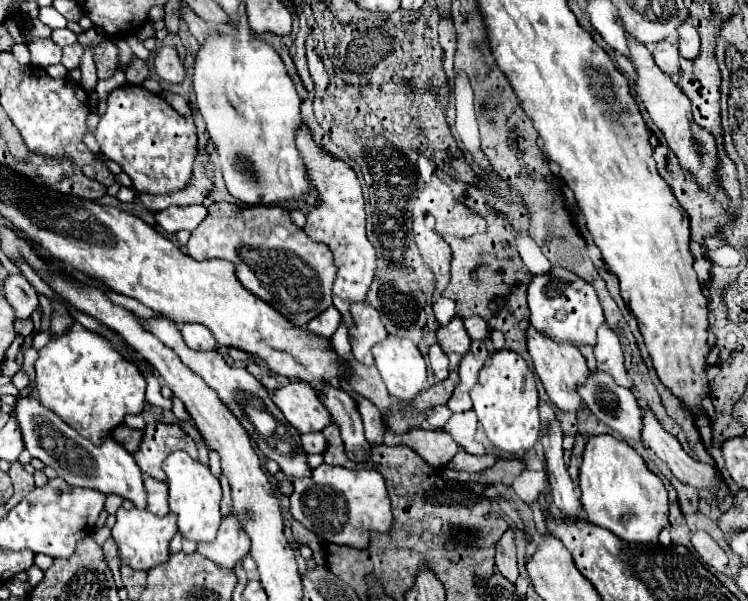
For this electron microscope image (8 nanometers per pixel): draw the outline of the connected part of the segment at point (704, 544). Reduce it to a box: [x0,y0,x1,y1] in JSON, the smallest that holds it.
[690,530,728,572]

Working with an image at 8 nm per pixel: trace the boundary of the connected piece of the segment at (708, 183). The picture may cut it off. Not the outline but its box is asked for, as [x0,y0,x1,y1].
[626,36,732,212]

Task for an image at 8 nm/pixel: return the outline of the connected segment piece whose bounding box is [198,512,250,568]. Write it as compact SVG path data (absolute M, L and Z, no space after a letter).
M238 512L224 516L216 540L212 544L198 544L198 552L222 568L234 568L234 564L250 550L250 536L242 528L244 524L246 522Z

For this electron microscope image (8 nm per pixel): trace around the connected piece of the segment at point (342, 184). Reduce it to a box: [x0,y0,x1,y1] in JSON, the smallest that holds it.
[298,132,376,328]

